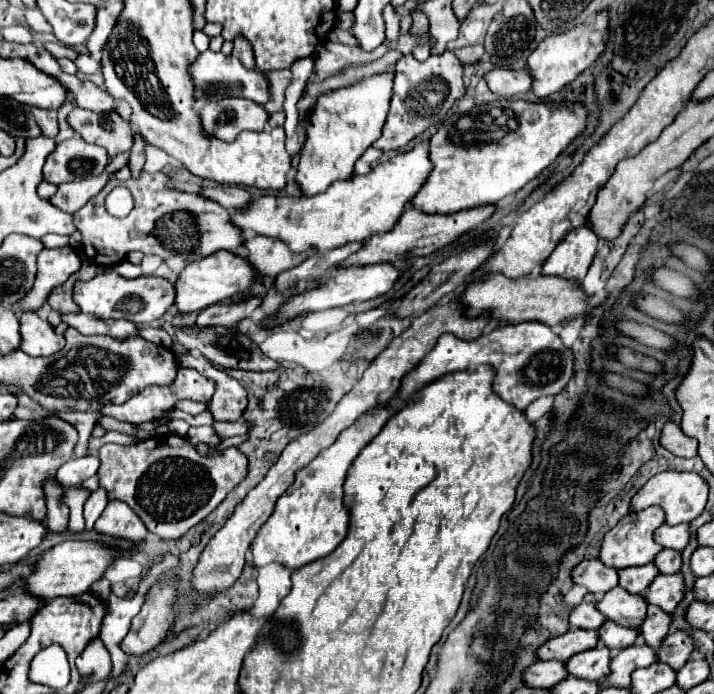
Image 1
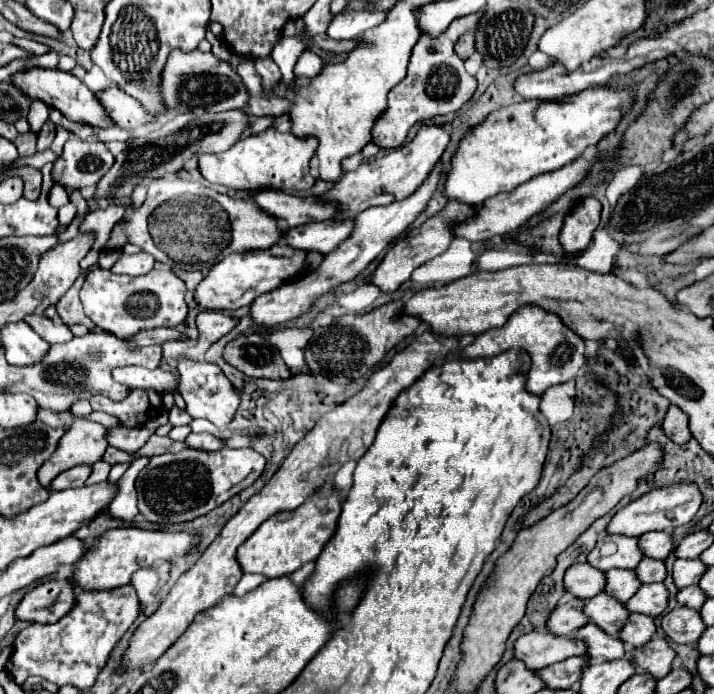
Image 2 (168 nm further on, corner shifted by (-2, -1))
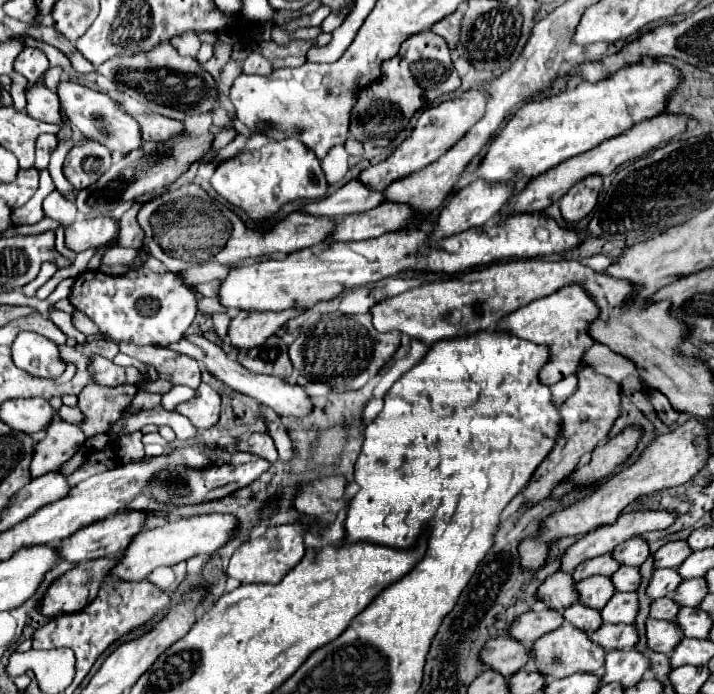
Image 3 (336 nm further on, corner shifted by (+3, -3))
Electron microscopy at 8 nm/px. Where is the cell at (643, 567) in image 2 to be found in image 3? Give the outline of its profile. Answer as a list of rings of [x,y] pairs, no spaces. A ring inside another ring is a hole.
[[[622,566],[622,568],[618,568],[618,570],[614,572],[612,582],[614,582],[616,590],[620,590],[620,592],[638,590],[638,586],[640,586],[640,582],[642,582],[640,568],[636,568],[636,566]]]

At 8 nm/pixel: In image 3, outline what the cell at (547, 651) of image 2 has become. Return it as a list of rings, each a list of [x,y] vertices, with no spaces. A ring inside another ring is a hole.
[[[494,638],[486,642],[482,660],[504,678],[510,678],[510,674],[516,674],[532,660],[532,648],[518,642],[516,638]]]

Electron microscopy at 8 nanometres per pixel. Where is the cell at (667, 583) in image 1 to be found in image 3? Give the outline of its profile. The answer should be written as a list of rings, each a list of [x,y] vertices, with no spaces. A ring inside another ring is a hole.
[[[616,592],[614,598],[602,608],[602,620],[610,624],[634,624],[640,610],[636,592]]]

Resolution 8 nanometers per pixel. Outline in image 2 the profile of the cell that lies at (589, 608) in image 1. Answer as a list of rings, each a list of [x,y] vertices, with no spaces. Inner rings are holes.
[[[573,598],[567,604],[555,606],[547,618],[547,632],[553,636],[569,636],[575,628],[581,628],[589,620],[583,616],[583,600]]]

